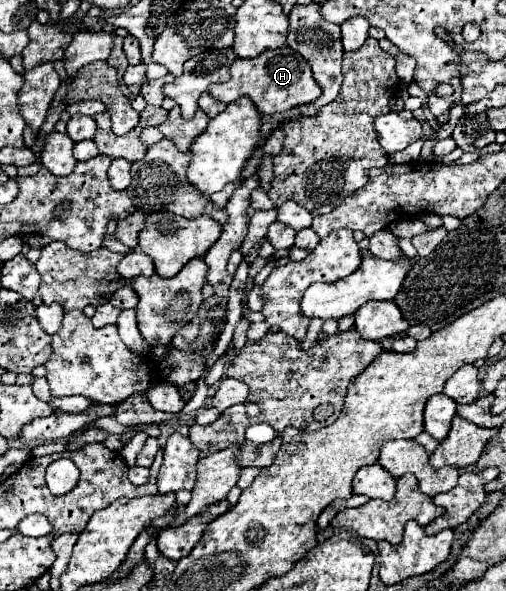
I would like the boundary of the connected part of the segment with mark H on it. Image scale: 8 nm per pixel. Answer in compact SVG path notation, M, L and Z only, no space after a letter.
M290 47L266 49L262 55L252 57L252 59L236 59L230 67L230 75L232 77L228 83L210 85L208 93L224 103L236 101L240 95L246 95L254 101L254 105L258 107L262 115L276 115L276 113L288 111L290 107L312 103L322 93L318 83L314 83L310 65L302 59L302 55L298 55Z

